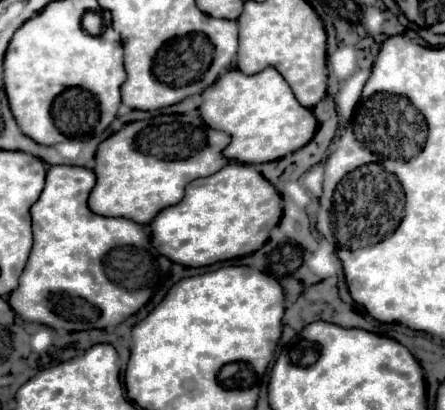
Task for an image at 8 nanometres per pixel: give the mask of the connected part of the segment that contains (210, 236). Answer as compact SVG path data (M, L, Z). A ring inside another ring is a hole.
M230 161L218 173L188 183L184 199L178 205L160 211L150 223L150 229L154 247L174 263L186 267L208 267L220 261L252 255L270 239L270 229L274 229L280 223L280 219L282 219L282 197L278 189L268 179L264 179L264 175L254 165L240 165Z

